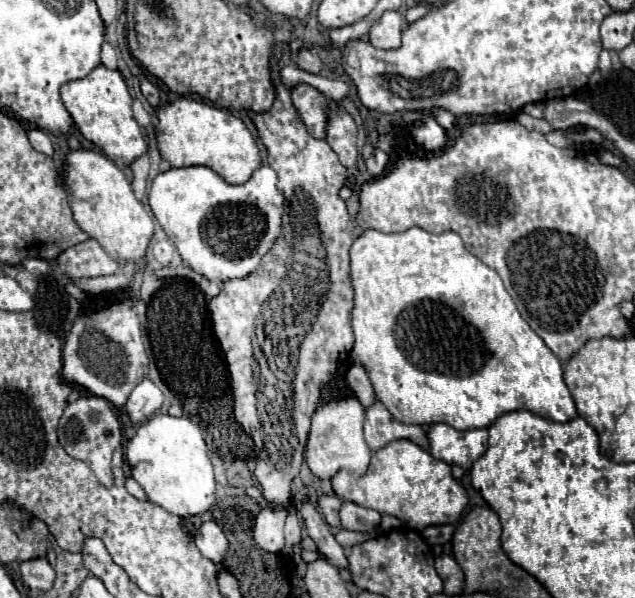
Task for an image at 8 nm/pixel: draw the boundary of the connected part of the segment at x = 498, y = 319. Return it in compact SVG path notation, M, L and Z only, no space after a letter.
M409 228L403 234L383 234L377 230L365 230L363 236L359 236L351 246L351 282L355 288L355 306L351 312L351 324L355 332L355 346L351 352L353 362L363 364L369 370L369 378L375 388L375 396L385 404L385 408L405 424L419 424L429 426L435 422L445 422L455 430L473 430L473 428L487 428L491 422L495 422L501 414L513 412L513 410L529 410L535 414L541 414L543 418L555 420L555 422L567 422L577 416L575 402L571 398L569 388L563 382L563 370L557 356L547 348L547 344L531 330L531 326L521 318L513 298L505 290L499 274L483 264L477 256L473 256L459 234L455 232L443 232L443 234L431 234L421 228Z

